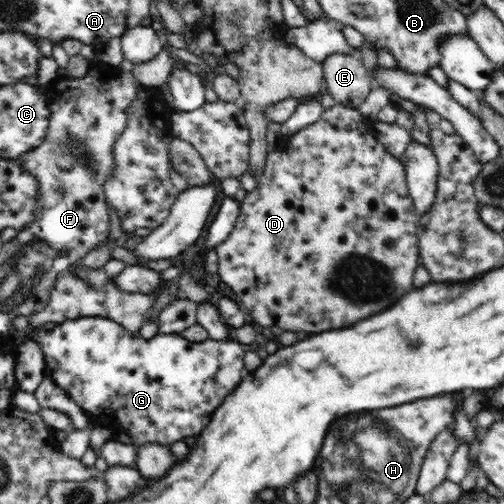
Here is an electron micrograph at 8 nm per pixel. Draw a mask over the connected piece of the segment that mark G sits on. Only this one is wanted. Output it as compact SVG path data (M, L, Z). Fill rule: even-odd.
M80 317L58 324L52 331L39 329L32 336L45 354L47 375L61 387L69 398L84 412L104 427L117 427L126 432L136 446L142 444L170 445L184 438L198 436L212 414L232 395L242 379L247 347L235 340L218 342L189 342L182 334L156 334L154 338L142 338L131 334L125 326L100 317Z

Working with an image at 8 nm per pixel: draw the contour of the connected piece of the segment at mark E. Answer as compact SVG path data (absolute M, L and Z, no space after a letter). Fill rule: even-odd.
M330 54L322 62L322 66L324 79L323 89L333 96L336 103L358 109L362 102L366 100L368 93L373 87L370 74L368 74L368 70L362 64L361 58L352 54Z

